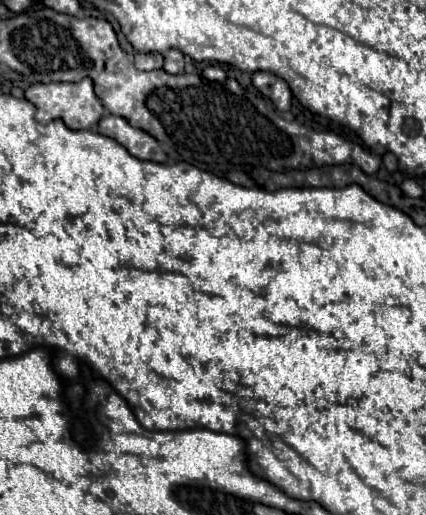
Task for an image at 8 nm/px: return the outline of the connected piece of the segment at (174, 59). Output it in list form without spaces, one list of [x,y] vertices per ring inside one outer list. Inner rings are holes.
[[[179,50],[165,52],[165,64],[163,70],[169,74],[181,74],[183,72],[183,54]]]

